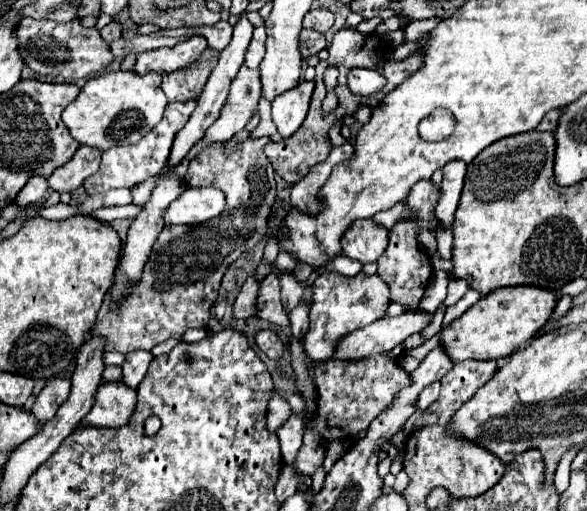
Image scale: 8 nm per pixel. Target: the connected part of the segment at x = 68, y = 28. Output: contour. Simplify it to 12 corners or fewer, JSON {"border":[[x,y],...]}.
{"border":[[22,17],[24,63],[74,81],[114,61],[96,27]]}

